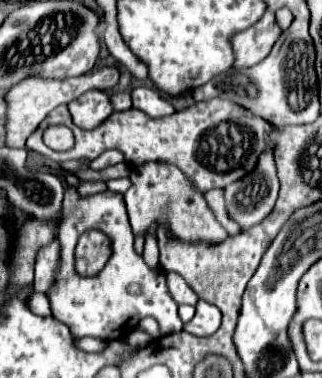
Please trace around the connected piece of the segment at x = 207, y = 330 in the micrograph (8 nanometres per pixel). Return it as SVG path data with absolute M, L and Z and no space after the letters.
M199 301L195 317L183 325L183 331L197 337L207 337L213 335L219 329L219 325L221 325L221 311L205 301Z

